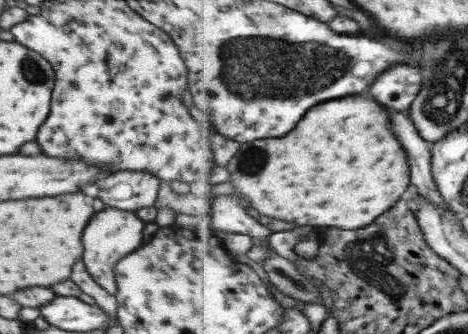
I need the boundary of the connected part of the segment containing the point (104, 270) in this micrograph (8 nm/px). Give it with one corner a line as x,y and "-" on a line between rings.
107,207
103,212
97,212
87,222
87,228
83,228
83,264
89,276
110,295
114,295
116,291
113,266
120,258
142,244
141,230
144,224
135,212

